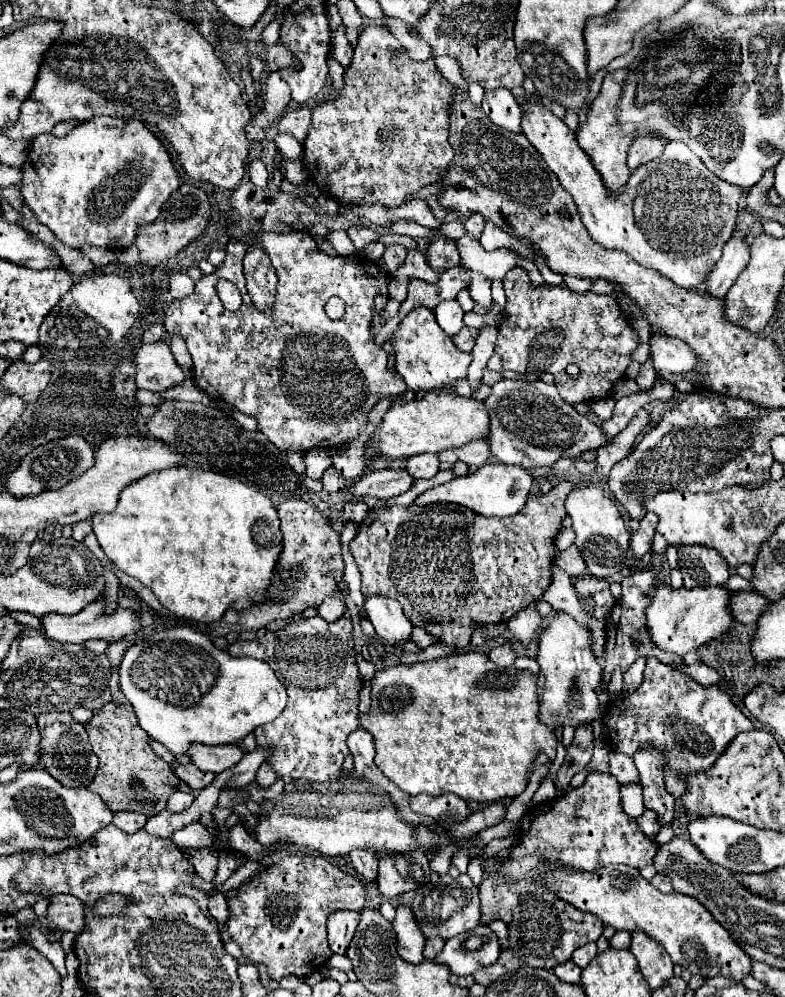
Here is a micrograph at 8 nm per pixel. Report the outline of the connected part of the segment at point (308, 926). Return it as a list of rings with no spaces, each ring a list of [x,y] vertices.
[[[286,855],[278,863],[264,869],[250,883],[240,887],[240,893],[234,899],[228,899],[230,919],[228,933],[242,949],[244,957],[254,965],[266,965],[266,973],[270,979],[278,981],[284,975],[308,977],[316,969],[320,969],[332,955],[328,949],[326,937],[326,917],[332,911],[348,909],[348,907],[364,907],[364,885],[358,875],[346,873],[326,857],[320,855]]]

